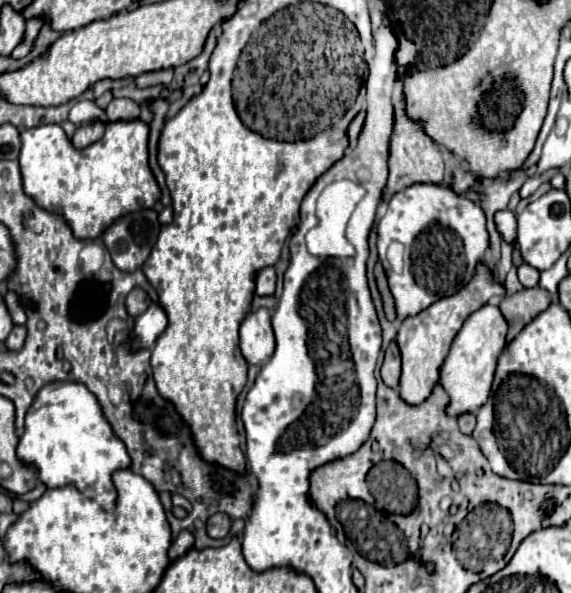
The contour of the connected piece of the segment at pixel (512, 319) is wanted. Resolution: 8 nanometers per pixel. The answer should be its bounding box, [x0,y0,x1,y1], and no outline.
[500,288,552,344]

